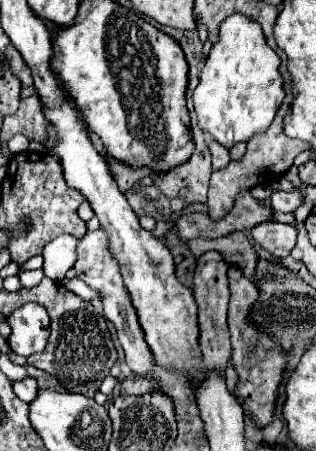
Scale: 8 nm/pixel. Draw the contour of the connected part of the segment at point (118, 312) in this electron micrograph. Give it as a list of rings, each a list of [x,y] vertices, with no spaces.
[[[96,229],[96,231],[86,233],[80,239],[78,247],[76,247],[76,255],[78,255],[78,259],[74,263],[76,277],[82,279],[90,289],[100,293],[102,305],[104,305],[104,317],[108,321],[112,321],[114,327],[116,327],[118,341],[120,341],[120,345],[124,349],[126,365],[134,373],[138,373],[140,377],[158,383],[158,379],[154,375],[154,361],[152,361],[150,347],[148,347],[148,343],[144,343],[144,331],[140,331],[140,321],[138,321],[136,309],[134,309],[134,305],[130,301],[130,295],[128,295],[126,287],[124,287],[124,281],[122,281],[122,275],[120,275],[120,267],[118,267],[116,259],[112,257],[112,253],[108,251],[108,245],[110,245],[110,239],[108,239],[104,229]]]

